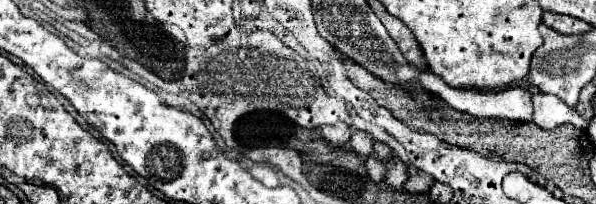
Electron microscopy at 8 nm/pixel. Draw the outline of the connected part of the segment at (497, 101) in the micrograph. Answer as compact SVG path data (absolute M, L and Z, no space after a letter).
M429 71L427 73L421 73L421 85L425 85L431 93L437 93L449 107L453 107L457 111L471 113L473 117L529 121L531 119L531 113L533 113L531 93L525 91L525 89L521 89L521 87L511 87L511 89L503 89L503 91L497 91L497 93L481 93L481 91L473 91L473 89L451 89L439 77L433 77L433 73L429 73Z

